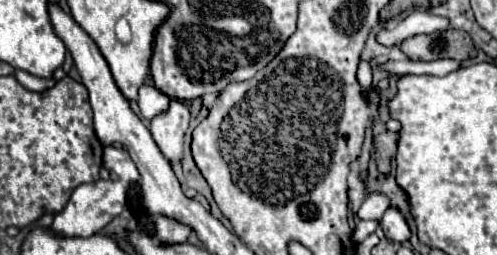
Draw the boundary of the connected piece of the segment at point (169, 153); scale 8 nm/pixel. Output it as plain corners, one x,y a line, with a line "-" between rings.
170,101
170,109
162,117
154,117
150,123
152,137
160,147
162,155
174,163
182,161
184,155
184,135
190,125
190,111
182,101

